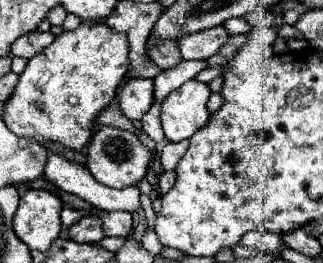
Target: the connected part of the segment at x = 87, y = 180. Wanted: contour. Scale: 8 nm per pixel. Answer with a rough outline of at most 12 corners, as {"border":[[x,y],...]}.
{"border":[[49,153],[45,179],[101,211],[141,211],[137,187],[109,189]]}

